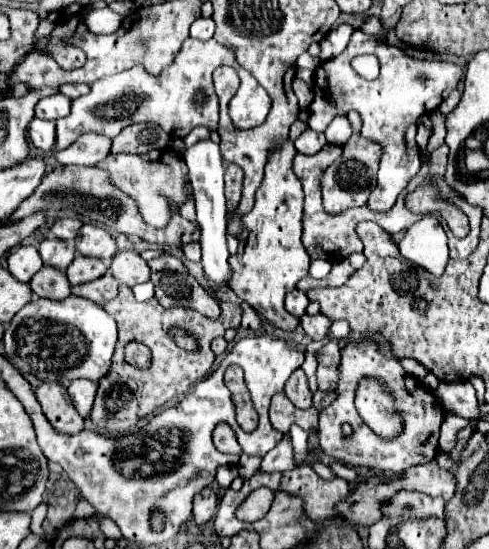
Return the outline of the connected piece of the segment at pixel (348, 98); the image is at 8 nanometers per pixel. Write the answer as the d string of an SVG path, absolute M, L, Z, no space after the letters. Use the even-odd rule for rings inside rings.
M356 31L340 57L332 61L320 63L316 69L314 93L322 95L322 101L312 101L308 111L308 127L322 133L336 113L348 113L350 109L358 111L362 117L362 137L378 141L384 149L380 169L378 169L378 185L372 191L366 207L376 213L388 211L394 207L398 195L408 187L410 179L420 171L420 149L414 141L416 137L416 119L426 115L428 111L438 109L438 105L448 99L448 95L456 89L462 79L462 69L454 63L444 61L416 61L404 55L402 49L390 47L386 43L378 43L374 37ZM360 51L370 51L380 61L380 75L374 81L360 77L352 69L352 59L360 55Z

